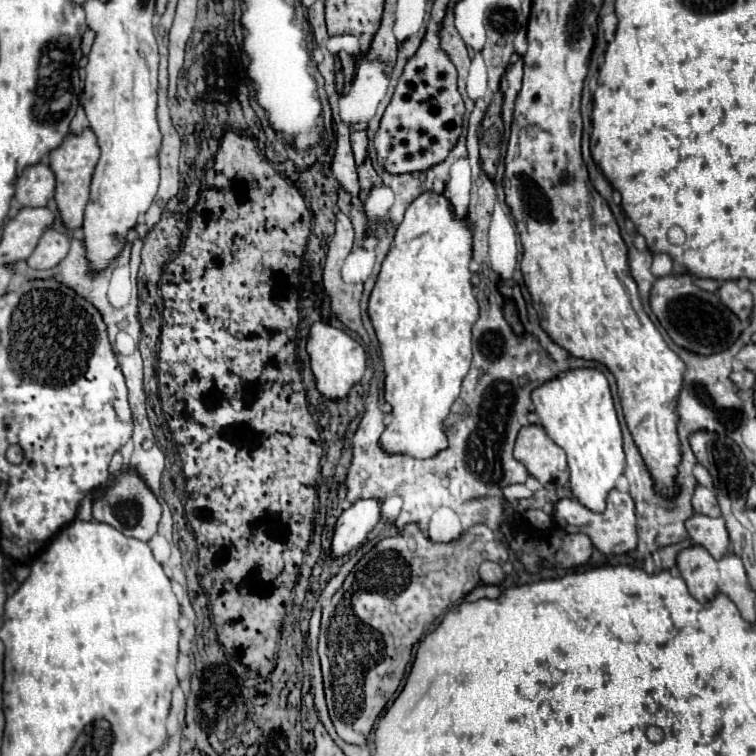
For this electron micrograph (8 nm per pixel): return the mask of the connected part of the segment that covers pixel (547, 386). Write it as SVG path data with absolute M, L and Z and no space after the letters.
M574 369L534 389L532 403L550 439L568 455L572 495L594 513L606 509L606 497L624 471L622 431L608 379L598 369Z

